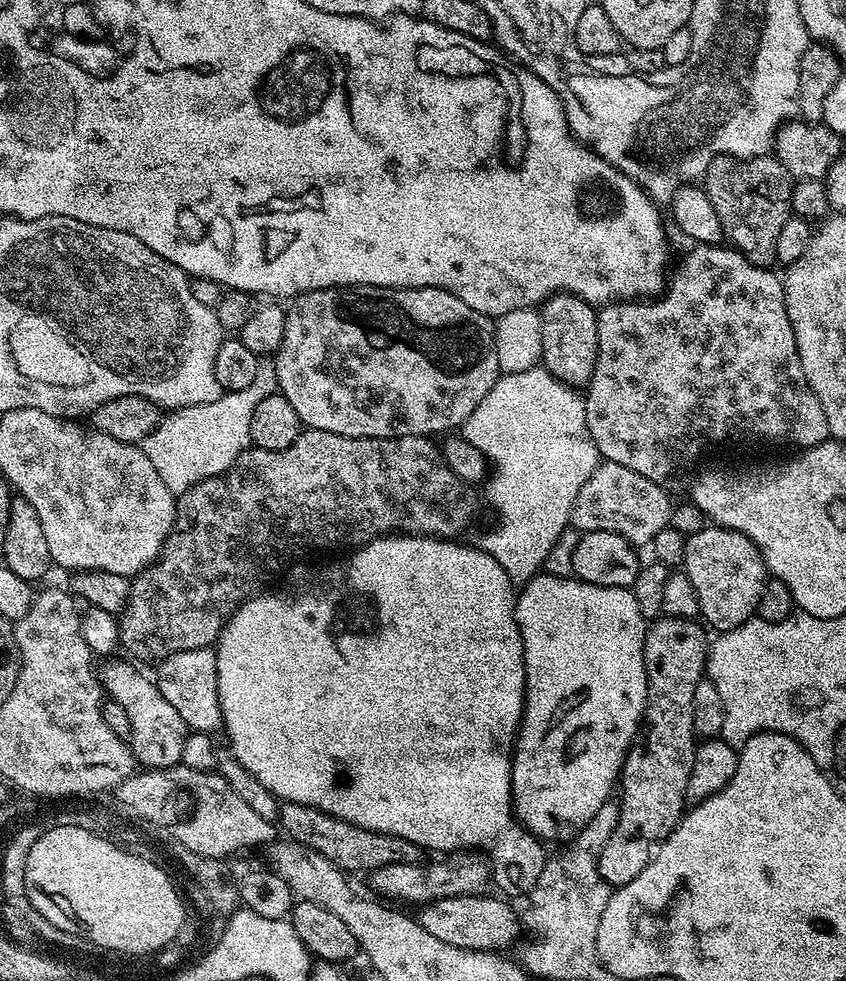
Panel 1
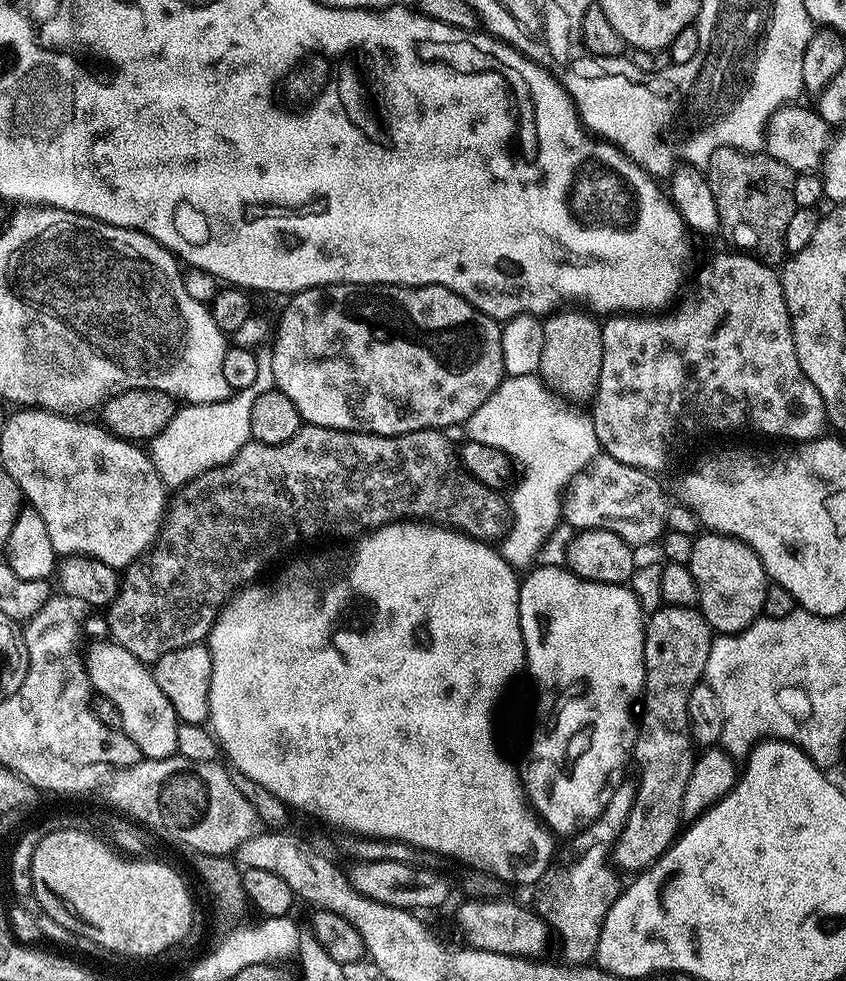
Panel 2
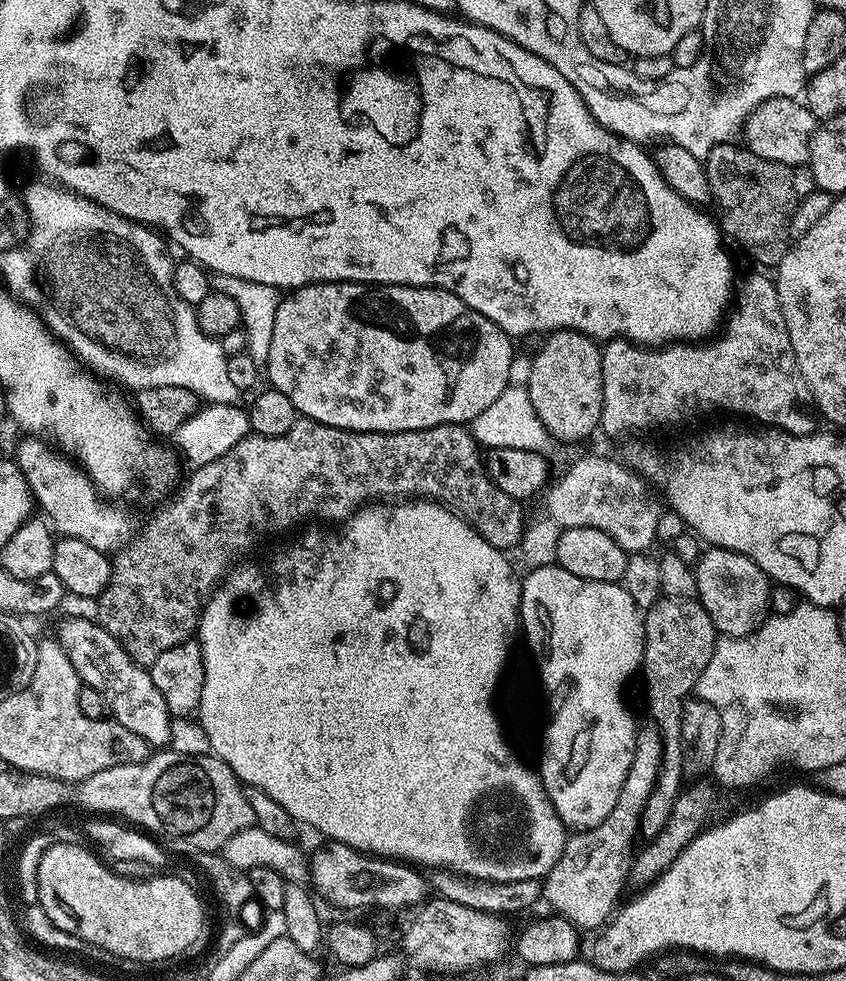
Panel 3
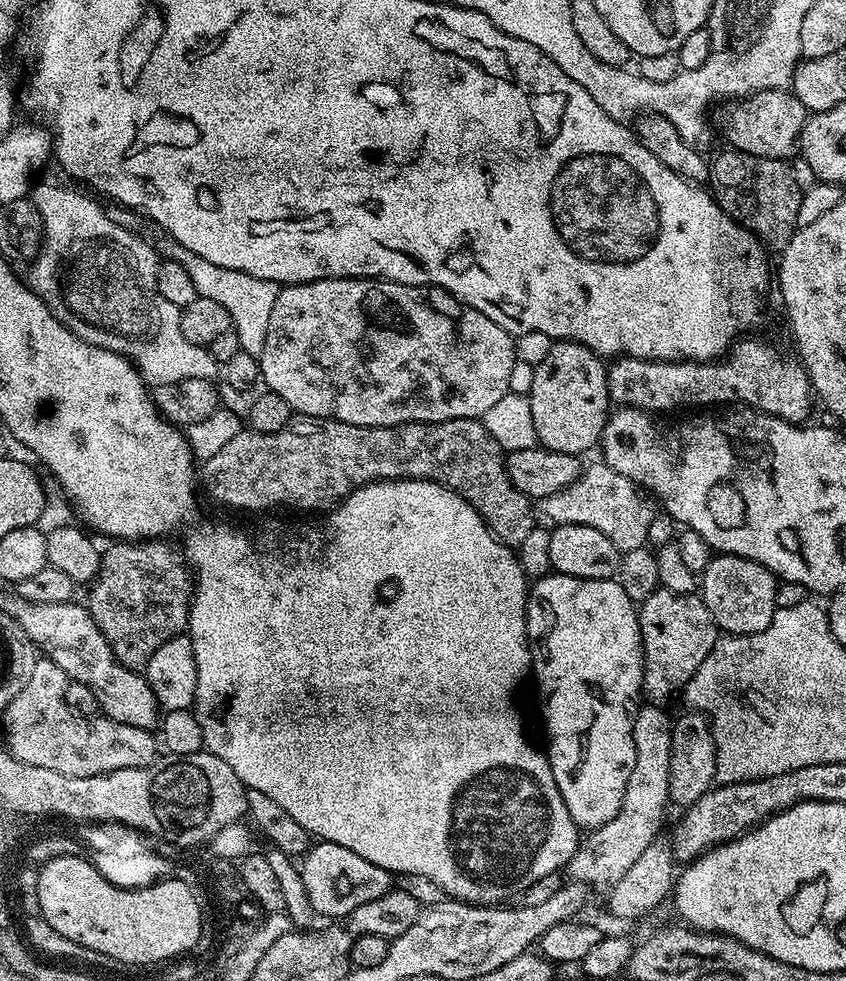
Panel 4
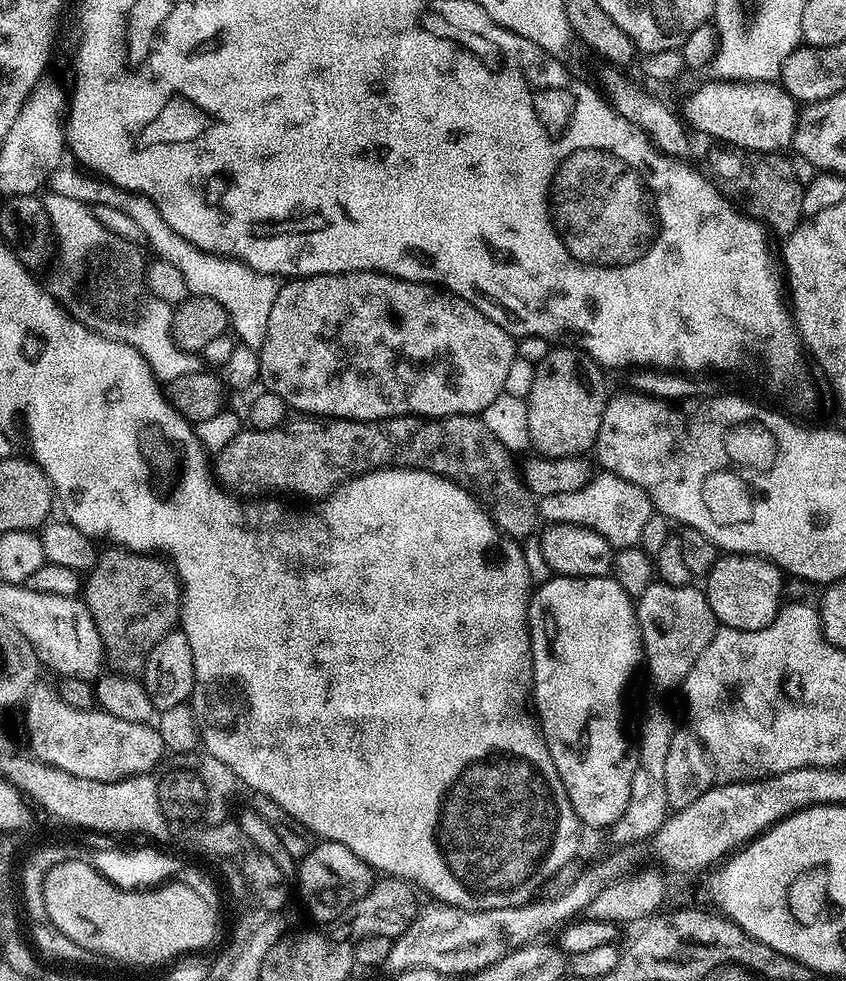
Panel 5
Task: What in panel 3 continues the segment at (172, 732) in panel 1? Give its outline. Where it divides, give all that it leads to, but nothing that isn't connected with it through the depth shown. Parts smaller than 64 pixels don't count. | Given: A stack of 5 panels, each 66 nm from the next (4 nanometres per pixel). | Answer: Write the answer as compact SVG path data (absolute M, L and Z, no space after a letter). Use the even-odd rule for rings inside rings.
M70 618L58 628L56 639L65 659L71 662L81 683L96 690L106 702L113 721L138 734L152 748L162 748L168 743L172 715L165 699L154 686L151 673L126 654L124 648L109 632L93 619Z

